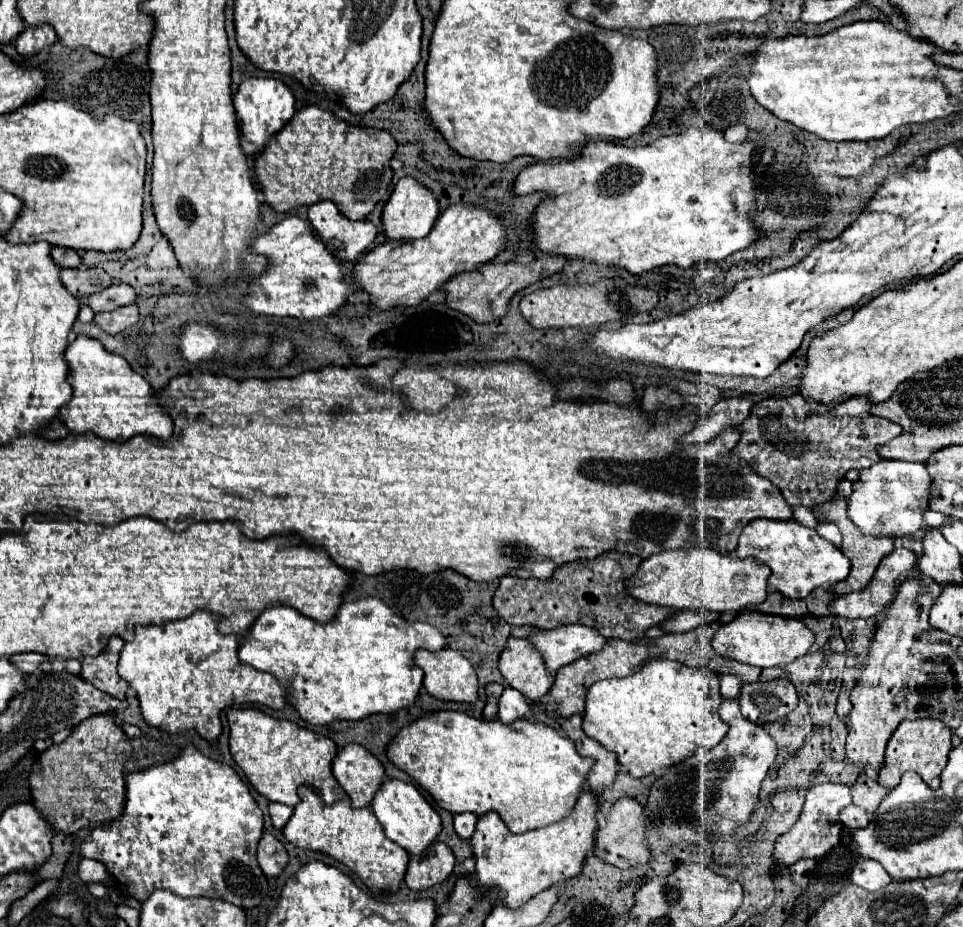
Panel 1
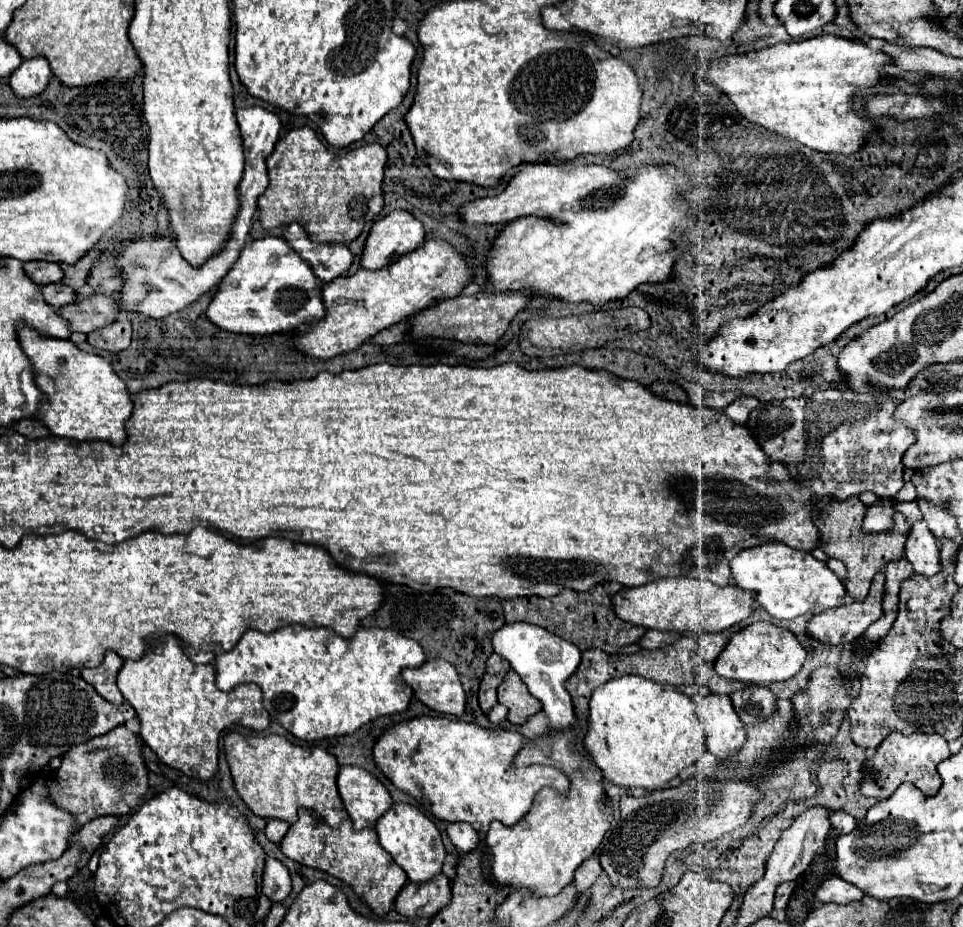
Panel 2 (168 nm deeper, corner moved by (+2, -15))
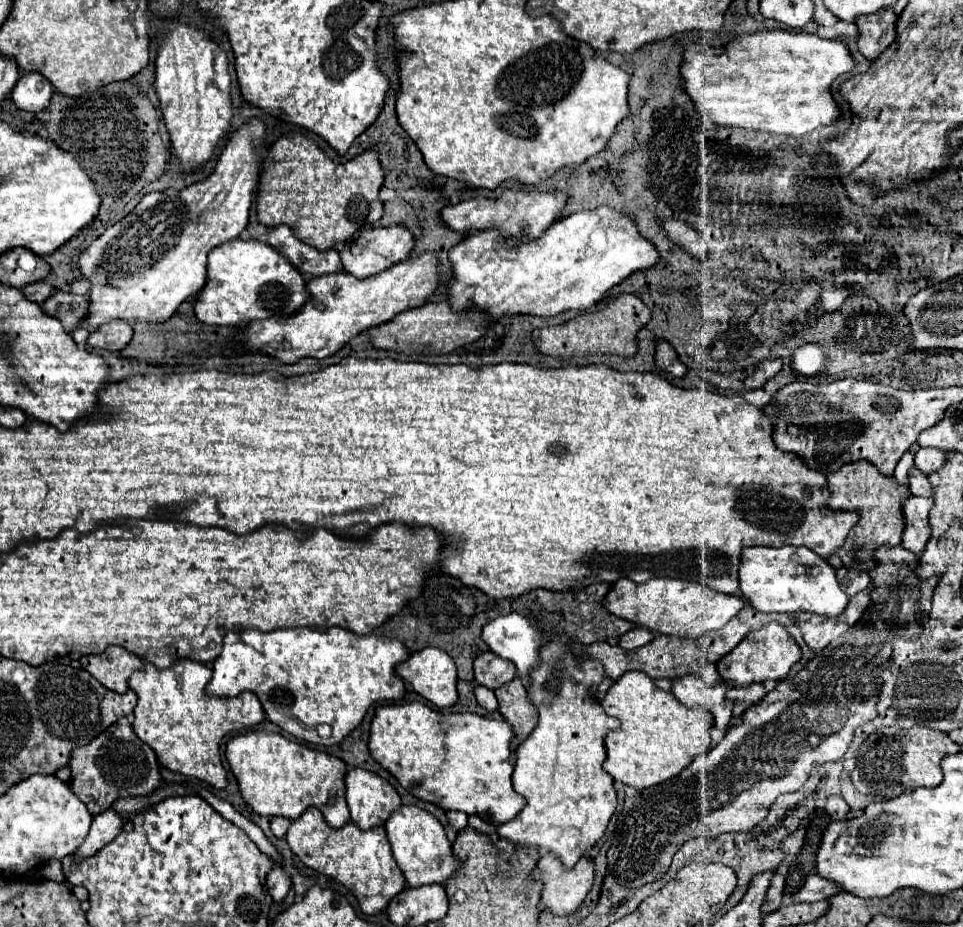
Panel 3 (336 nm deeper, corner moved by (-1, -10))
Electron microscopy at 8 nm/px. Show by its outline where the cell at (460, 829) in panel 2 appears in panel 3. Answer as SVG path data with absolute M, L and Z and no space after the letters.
M447 811L447 819L457 831L467 827L467 813L463 813L463 811Z

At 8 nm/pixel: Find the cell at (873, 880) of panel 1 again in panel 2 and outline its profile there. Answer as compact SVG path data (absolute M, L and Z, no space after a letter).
M834 876L830 880L824 880L822 886L816 892L816 902L818 904L820 902L850 904L850 902L860 902L862 898L864 898L864 892L858 886L846 882L842 878L838 878L838 876Z

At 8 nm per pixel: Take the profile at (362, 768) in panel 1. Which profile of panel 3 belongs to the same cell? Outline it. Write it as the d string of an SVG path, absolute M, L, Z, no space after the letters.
M351 769L345 777L345 785L351 821L361 831L375 825L383 827L385 819L401 807L401 797L391 783L365 769Z

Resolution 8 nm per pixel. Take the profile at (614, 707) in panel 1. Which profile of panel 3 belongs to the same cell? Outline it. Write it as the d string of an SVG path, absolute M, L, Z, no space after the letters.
M629 671L613 683L601 701L607 715L617 717L621 727L605 737L607 759L603 769L637 791L659 785L679 775L697 755L711 747L711 713L707 709L683 707L671 693L661 691L641 671Z

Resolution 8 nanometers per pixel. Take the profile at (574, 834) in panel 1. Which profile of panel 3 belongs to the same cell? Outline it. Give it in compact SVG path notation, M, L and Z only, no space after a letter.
M549 611L523 615L545 633L541 663L531 671L531 685L527 689L529 701L537 707L539 721L515 753L513 789L525 797L527 805L515 819L499 825L497 831L515 845L531 845L541 853L553 851L565 867L573 867L603 837L615 811L613 777L603 769L603 761L607 755L605 735L621 723L609 717L593 695L603 681L601 661L579 659L571 651L573 639L563 631L559 633L561 615Z

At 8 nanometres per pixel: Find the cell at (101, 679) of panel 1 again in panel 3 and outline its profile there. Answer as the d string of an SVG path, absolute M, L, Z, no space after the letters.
M107 647L103 653L85 655L79 661L85 671L115 693L125 693L129 689L127 681L131 673L143 669L143 661L137 655L129 655L129 651L121 647Z

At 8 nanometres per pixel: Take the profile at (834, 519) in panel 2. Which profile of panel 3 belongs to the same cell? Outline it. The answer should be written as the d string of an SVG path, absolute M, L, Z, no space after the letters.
M851 461L837 471L827 473L827 487L831 491L829 505L833 509L857 509L859 521L845 539L839 555L873 555L881 545L899 545L903 531L901 503L911 495L907 485L901 485L895 477L885 477L871 461Z

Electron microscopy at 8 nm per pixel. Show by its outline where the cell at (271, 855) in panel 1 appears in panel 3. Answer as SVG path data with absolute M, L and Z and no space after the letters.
M275 865L273 871L271 871L269 877L267 877L267 891L271 893L273 901L275 901L275 903L283 901L285 895L289 893L289 887L291 887L291 877L287 875L285 869L281 869L281 867Z

